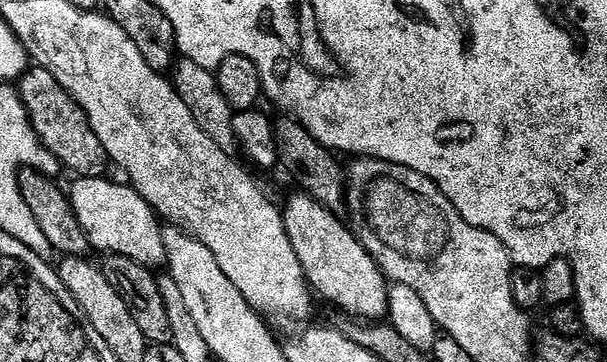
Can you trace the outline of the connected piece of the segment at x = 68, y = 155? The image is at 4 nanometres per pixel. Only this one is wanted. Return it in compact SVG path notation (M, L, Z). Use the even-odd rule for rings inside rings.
M28 68L19 78L17 88L35 133L64 170L75 173L71 175L76 178L101 177L108 172L107 152L105 147L101 147L101 139L97 139L93 132L87 112L72 99L65 87L61 87L61 83L57 83L57 79L53 79L53 75L49 75L49 71Z

